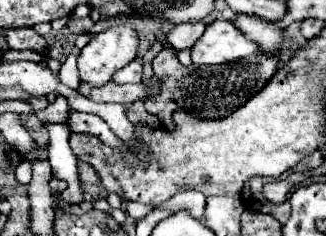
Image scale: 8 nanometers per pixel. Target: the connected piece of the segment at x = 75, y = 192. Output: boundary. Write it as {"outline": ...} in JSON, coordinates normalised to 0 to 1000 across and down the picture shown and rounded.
{"outline":[[[132,517],[156,593],[150,593],[150,686],[163,737],[212,780],[187,839],[206,856],[255,856],[255,805],[242,797],[242,729],[236,729],[236,669],[212,627],[212,534],[199,525],[150,525]]]}

